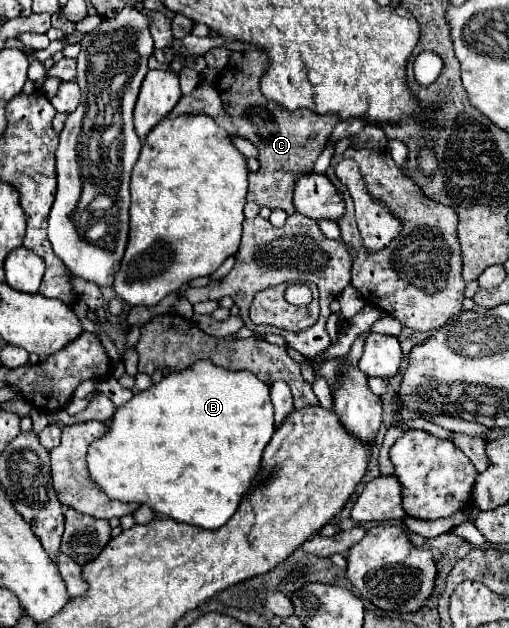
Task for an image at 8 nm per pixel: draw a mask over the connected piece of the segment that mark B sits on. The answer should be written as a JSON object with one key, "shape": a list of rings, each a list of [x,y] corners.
{"shape":[[[200,360],[184,372],[164,376],[160,384],[134,394],[130,402],[120,406],[110,420],[108,434],[88,448],[86,462],[92,480],[110,498],[146,504],[176,522],[216,530],[232,518],[254,482],[262,480],[260,460],[272,434],[274,410],[268,386],[252,372],[230,372]]]}

